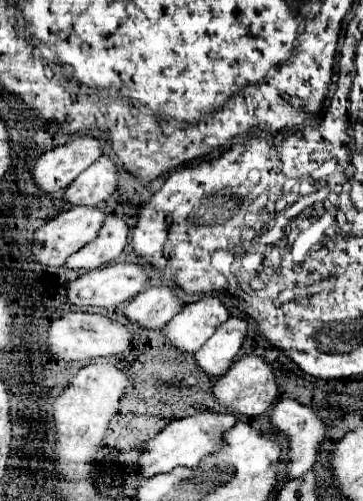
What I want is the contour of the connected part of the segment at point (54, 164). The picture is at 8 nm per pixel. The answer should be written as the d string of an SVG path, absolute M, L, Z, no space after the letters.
M76 135L72 141L46 151L32 171L42 193L54 193L68 187L74 177L102 155L102 141L102 137L94 135Z

